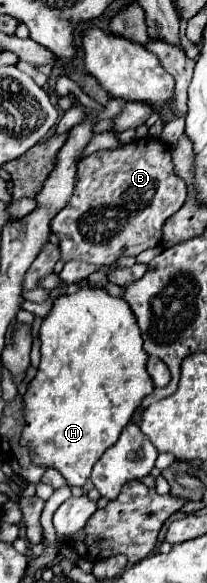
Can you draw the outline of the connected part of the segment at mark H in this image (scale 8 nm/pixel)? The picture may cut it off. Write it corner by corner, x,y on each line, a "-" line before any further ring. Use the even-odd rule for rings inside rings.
85,287
73,295
57,297
41,323
39,338
39,369
23,397
27,425
21,441
31,449
35,463
59,469
69,485
81,487
89,479
95,461
119,439
133,411
153,391
153,381
145,369
149,355
143,349
141,331
127,301
111,297
105,289
97,287

